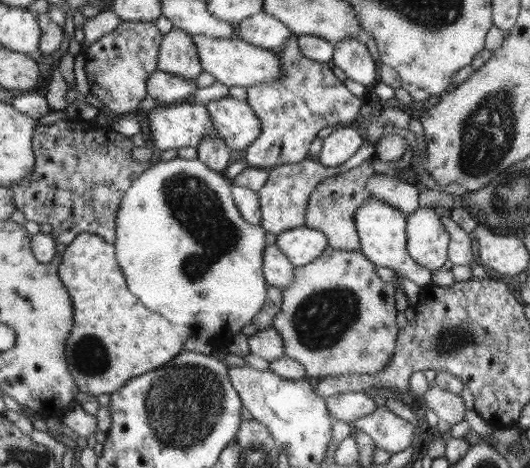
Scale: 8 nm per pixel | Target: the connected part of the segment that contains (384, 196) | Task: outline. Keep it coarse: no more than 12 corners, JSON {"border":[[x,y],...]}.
{"border":[[380,174],[366,188],[371,198],[406,215],[419,208],[421,186]]}

